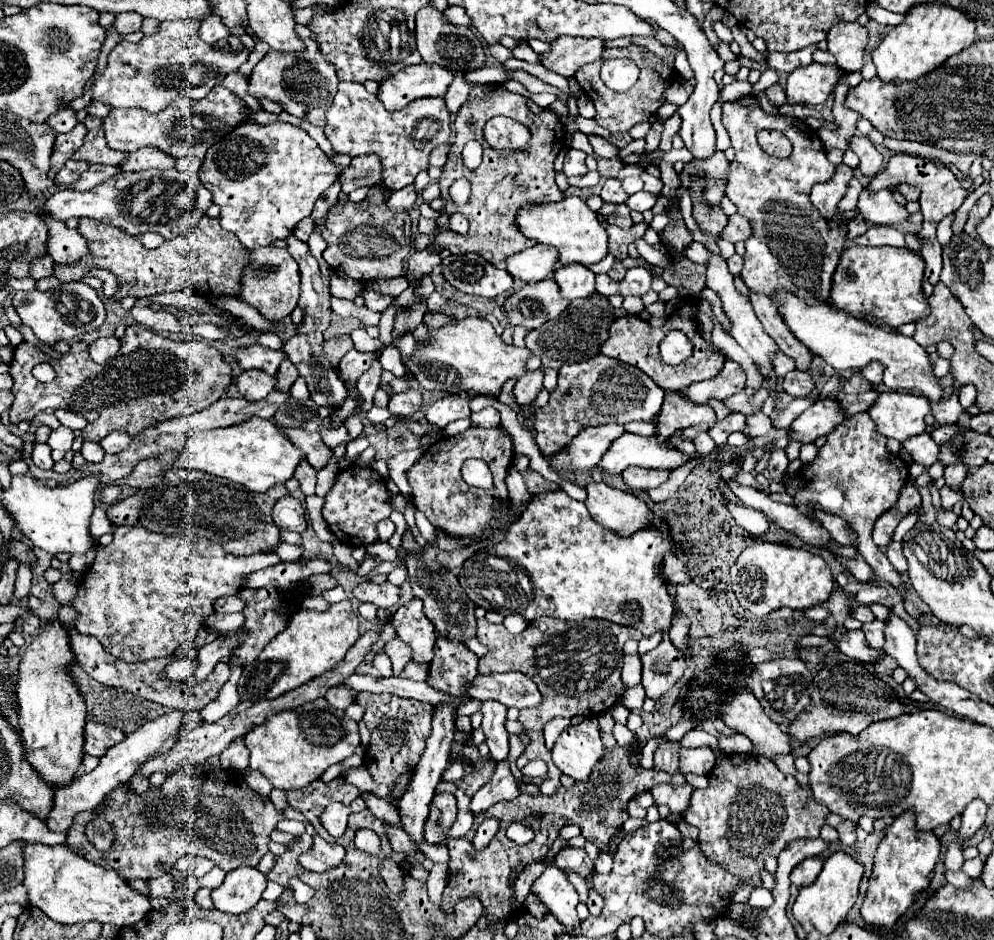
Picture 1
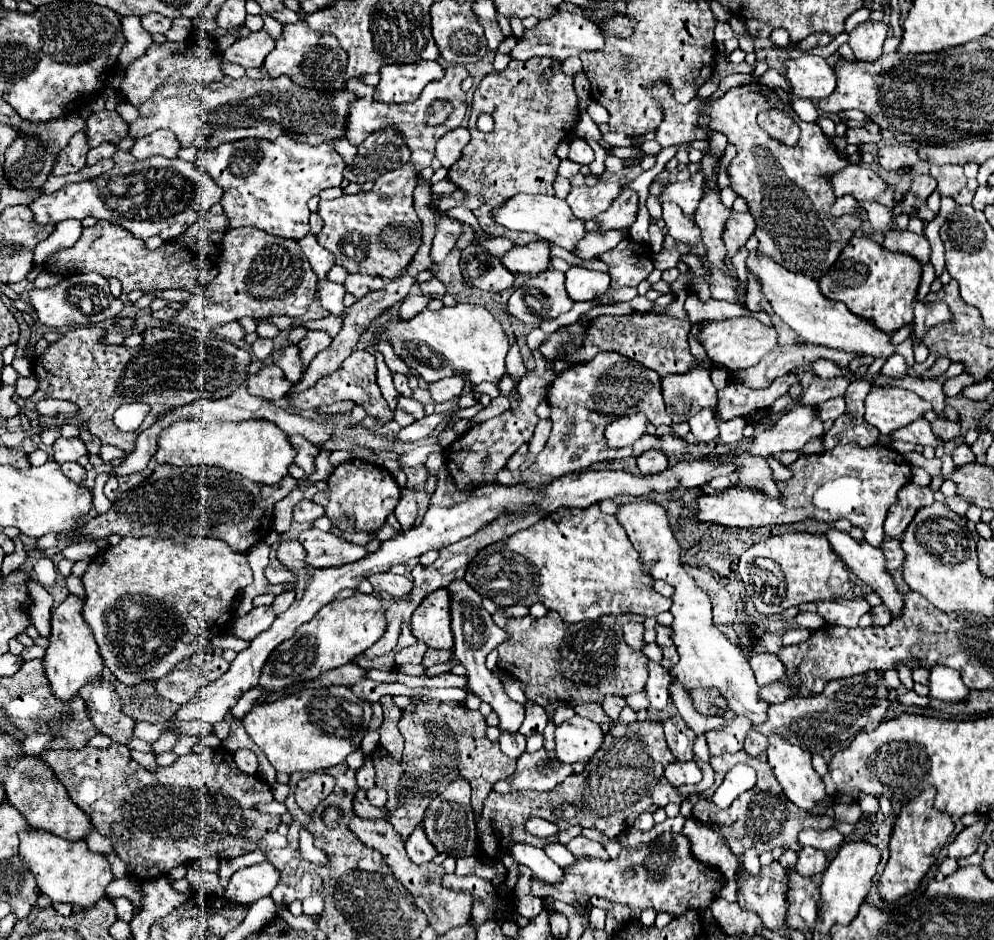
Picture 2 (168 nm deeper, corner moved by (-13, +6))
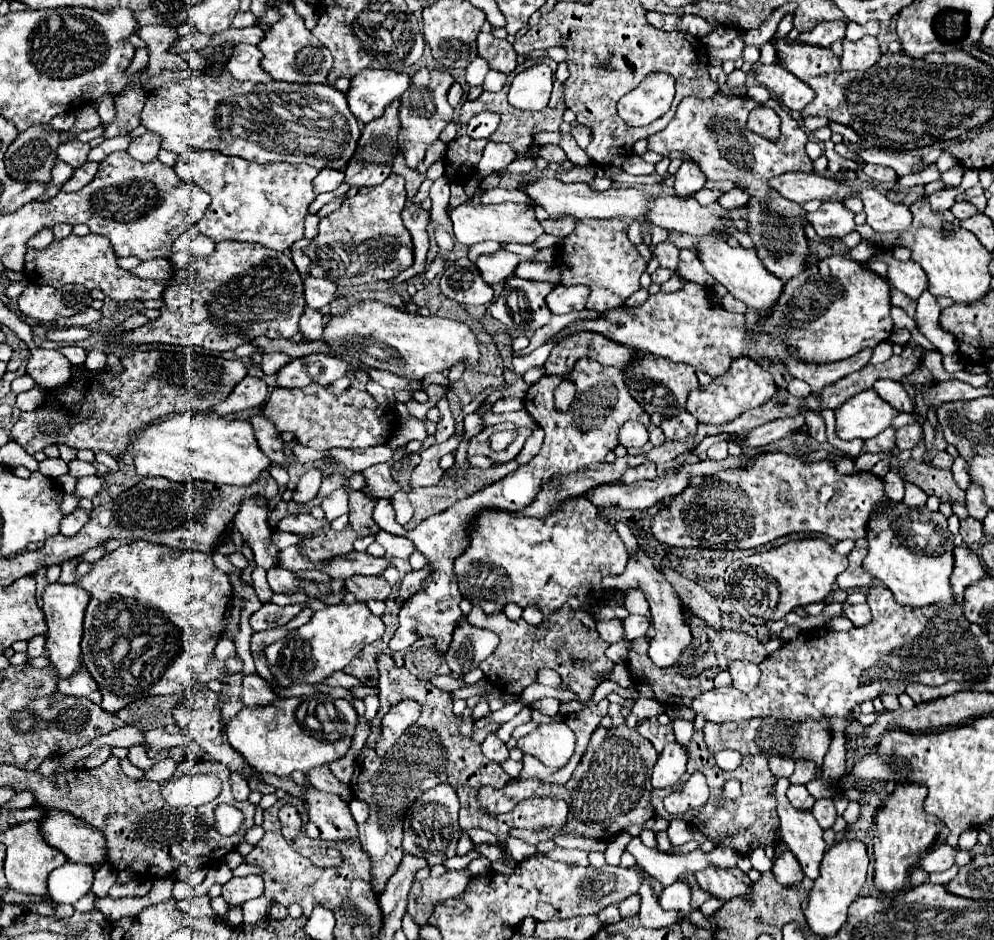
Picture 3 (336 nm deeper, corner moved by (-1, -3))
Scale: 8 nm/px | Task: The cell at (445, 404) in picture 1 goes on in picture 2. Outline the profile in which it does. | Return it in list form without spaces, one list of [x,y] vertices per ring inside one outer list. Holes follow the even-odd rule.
[[[437,413],[427,415],[427,417],[423,417],[421,421],[415,421],[413,425],[403,427],[403,429],[395,435],[395,441],[405,441],[405,443],[409,443],[409,441],[421,441],[421,439],[429,437],[429,435],[433,433],[433,429],[435,429],[441,421],[443,421],[443,415],[437,415]]]

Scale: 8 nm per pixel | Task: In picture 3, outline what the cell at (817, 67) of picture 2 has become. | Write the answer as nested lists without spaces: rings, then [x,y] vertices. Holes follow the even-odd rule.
[[[781,64],[759,66],[755,70],[755,80],[757,84],[765,86],[771,94],[775,94],[777,100],[789,110],[801,112],[815,98],[813,90],[795,74],[787,72]]]

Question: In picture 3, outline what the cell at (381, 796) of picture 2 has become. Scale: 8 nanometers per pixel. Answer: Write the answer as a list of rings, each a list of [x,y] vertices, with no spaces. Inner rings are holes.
[[[353,798],[349,802],[349,808],[351,808],[351,814],[355,820],[359,820],[359,824],[363,824],[367,818],[369,818],[369,806],[357,798]]]

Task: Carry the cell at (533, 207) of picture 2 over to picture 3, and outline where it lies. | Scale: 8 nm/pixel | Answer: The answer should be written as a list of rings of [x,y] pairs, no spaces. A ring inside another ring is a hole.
[[[465,202],[457,208],[453,208],[449,212],[451,220],[453,220],[453,232],[457,242],[471,246],[477,242],[485,242],[485,240],[493,240],[499,244],[533,244],[541,234],[543,234],[543,226],[541,222],[535,218],[535,210],[529,204],[515,204],[515,202],[501,202],[501,204],[479,204],[473,206],[471,202]]]

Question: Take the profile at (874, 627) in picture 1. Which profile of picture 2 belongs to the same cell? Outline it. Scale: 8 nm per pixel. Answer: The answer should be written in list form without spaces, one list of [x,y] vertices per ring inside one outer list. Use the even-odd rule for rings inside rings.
[[[883,603],[877,607],[871,607],[871,617],[873,617],[873,625],[877,625],[877,627],[885,627],[891,621],[891,613]]]

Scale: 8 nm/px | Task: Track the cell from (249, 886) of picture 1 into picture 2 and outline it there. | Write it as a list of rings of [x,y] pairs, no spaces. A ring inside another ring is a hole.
[[[263,861],[259,865],[245,867],[233,873],[225,889],[225,897],[237,905],[249,905],[261,897],[271,895],[277,881],[279,881],[277,869],[269,861]]]

